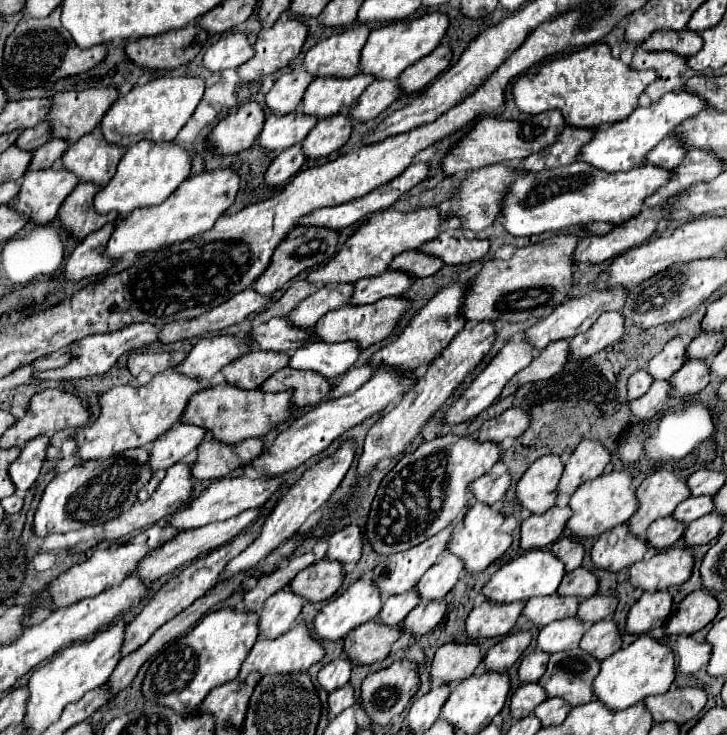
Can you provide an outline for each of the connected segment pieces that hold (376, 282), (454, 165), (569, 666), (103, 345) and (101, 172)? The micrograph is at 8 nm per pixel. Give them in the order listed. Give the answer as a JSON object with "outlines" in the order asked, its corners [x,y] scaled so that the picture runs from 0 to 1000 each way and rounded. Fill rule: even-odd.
{"outlines":[[[[530,369],[527,374],[516,374],[516,377],[502,377],[494,380],[488,385],[488,401],[483,407],[483,412],[488,415],[502,415],[502,412],[516,412],[524,404],[546,404],[554,401],[557,396],[565,393],[565,388],[574,382],[574,377],[568,377],[560,369]]],[[[758,148],[752,154],[741,154],[741,156],[730,156],[730,159],[719,159],[711,165],[692,165],[692,162],[681,162],[681,159],[664,159],[651,178],[645,178],[620,205],[620,211],[615,211],[609,216],[609,233],[615,238],[631,235],[631,233],[642,233],[648,230],[662,230],[670,224],[681,224],[681,222],[708,222],[708,219],[719,219],[733,208],[741,208],[752,200],[758,200],[769,184],[777,176],[777,165],[774,156],[766,148]],[[626,211],[634,211],[634,216],[629,219]]],[[[785,883],[761,888],[750,918],[741,932],[750,937],[752,948],[772,948],[785,962],[813,954],[813,929],[824,916],[824,899],[805,886]]],[[[186,439],[186,442],[175,442],[172,448],[158,450],[158,453],[125,456],[120,461],[111,461],[109,467],[98,467],[98,472],[103,472],[103,494],[95,494],[95,499],[84,499],[81,505],[62,505],[59,510],[45,510],[45,513],[51,513],[51,516],[109,516],[109,513],[142,510],[161,494],[161,488],[169,480],[191,478],[197,472],[205,472],[205,469],[216,467],[219,450],[221,448],[208,442],[208,439]]],[[[131,173],[122,184],[95,197],[81,216],[81,227],[98,233],[111,249],[142,254],[158,238],[158,227],[169,208],[169,200],[153,200],[153,195],[142,195],[142,184]]]]}

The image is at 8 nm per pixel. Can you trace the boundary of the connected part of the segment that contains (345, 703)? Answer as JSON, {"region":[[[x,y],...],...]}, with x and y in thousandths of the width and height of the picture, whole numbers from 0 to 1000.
{"region":[[[477,929],[475,935],[469,937],[461,937],[455,946],[453,946],[453,976],[464,976],[469,967],[475,967],[477,962],[483,962],[488,956],[488,946],[486,946],[486,935]]]}

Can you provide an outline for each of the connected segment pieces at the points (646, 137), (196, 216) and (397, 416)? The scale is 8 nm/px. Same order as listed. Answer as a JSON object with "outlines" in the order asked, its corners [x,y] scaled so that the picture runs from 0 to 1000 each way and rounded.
{"outlines":[[[[923,124],[912,129],[909,137],[898,140],[895,146],[876,146],[862,162],[827,170],[813,189],[799,205],[799,219],[813,222],[816,227],[824,227],[829,233],[865,233],[871,227],[882,227],[890,216],[890,208],[909,192],[915,189],[926,176],[931,176],[937,167],[945,162],[961,156],[967,148],[972,148],[972,137],[950,124]]],[[[293,230],[279,233],[254,244],[243,260],[238,260],[219,282],[199,282],[183,287],[177,295],[158,301],[158,312],[142,339],[142,350],[166,352],[172,344],[199,344],[221,339],[224,333],[257,328],[279,314],[290,312],[296,301],[315,284],[323,273],[323,263],[329,257],[329,238],[318,230]]],[[[659,437],[651,445],[637,448],[623,461],[620,472],[615,472],[615,478],[609,478],[609,483],[604,483],[604,488],[598,488],[590,497],[585,510],[574,518],[571,529],[565,529],[565,535],[560,535],[546,554],[532,559],[530,567],[510,581],[510,586],[502,595],[499,616],[497,616],[494,630],[491,630],[494,652],[508,654],[510,644],[519,638],[519,630],[524,624],[549,622],[571,600],[571,595],[579,589],[585,576],[615,548],[618,540],[623,540],[626,529],[640,518],[640,513],[645,507],[651,507],[656,502],[656,497],[664,491],[664,486],[678,475],[681,459],[684,459],[684,453],[681,453],[678,439],[675,437]]]]}

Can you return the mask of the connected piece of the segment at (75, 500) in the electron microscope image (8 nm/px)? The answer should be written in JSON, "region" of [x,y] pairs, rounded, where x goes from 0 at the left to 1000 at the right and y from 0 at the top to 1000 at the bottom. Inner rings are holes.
{"region":[[[175,611],[147,624],[111,627],[89,644],[78,644],[59,668],[56,684],[48,695],[45,720],[62,731],[67,725],[92,725],[117,714],[136,714],[161,706],[188,684],[188,671],[208,652],[205,611]]]}

